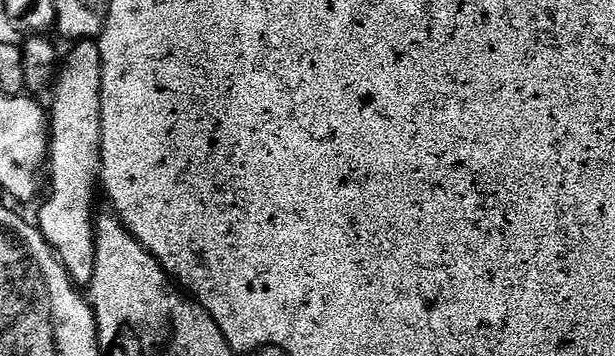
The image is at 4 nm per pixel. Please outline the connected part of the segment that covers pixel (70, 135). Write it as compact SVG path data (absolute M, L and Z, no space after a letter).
M96 39L78 40L72 45L69 53L64 53L63 63L55 76L52 85L53 112L49 116L49 158L47 161L47 192L49 197L45 205L37 212L36 227L41 229L43 238L53 247L60 258L62 266L69 272L74 285L92 285L95 274L95 258L97 257L97 217L93 212L99 196L99 181L101 179L101 87L103 86L103 58L101 46Z

